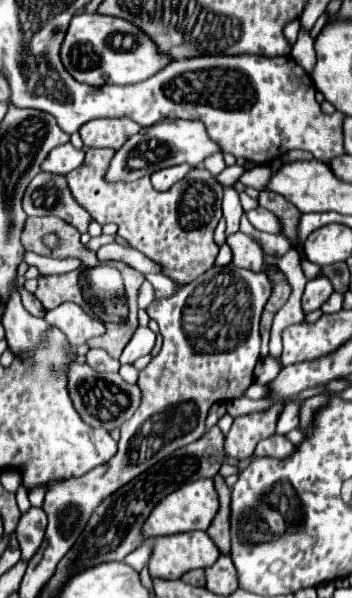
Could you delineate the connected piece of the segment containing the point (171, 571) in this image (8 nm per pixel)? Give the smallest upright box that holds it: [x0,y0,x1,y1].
[148,531,220,579]

